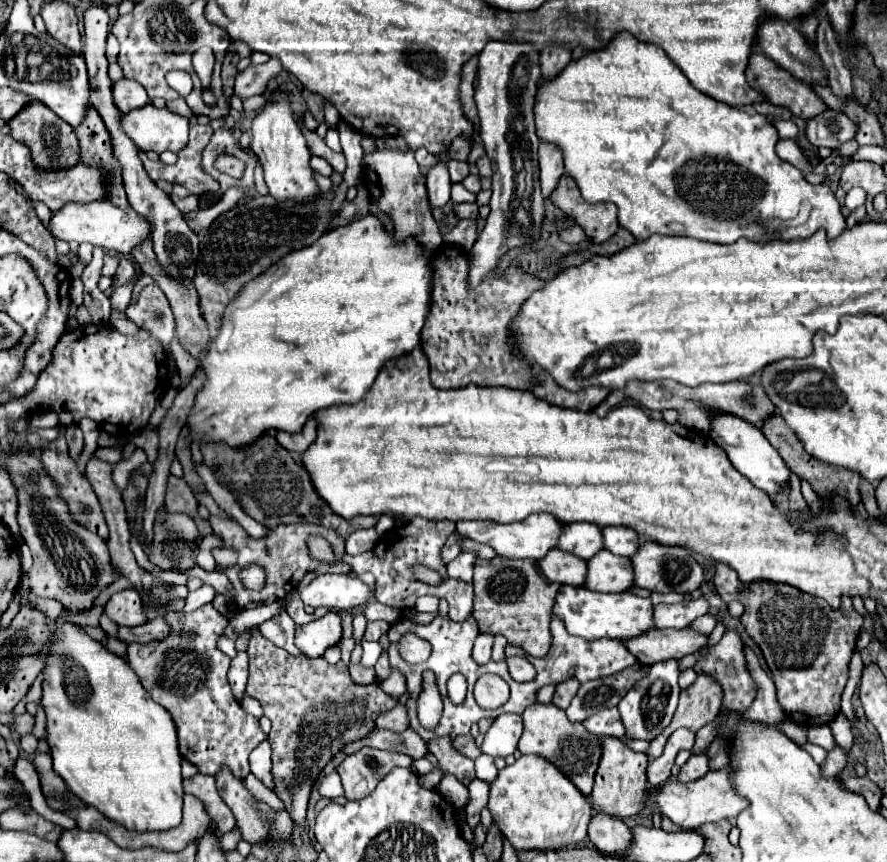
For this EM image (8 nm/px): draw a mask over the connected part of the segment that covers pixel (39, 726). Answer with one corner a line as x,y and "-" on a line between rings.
38,705
38,713
36,713
36,725
34,725
34,731
32,731
38,739
44,739
46,737
46,715
44,715
44,709
42,705

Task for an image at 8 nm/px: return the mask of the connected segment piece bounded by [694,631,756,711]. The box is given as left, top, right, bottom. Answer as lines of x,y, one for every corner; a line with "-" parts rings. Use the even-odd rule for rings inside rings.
726,631
724,637
720,639
720,643
716,643
716,645
708,651
708,655
702,657
702,659
694,665
694,669
696,669
698,673
700,673
700,671
702,671
702,673
710,673
710,675
714,675
714,677
718,679
718,683
720,683
722,689
724,689
722,705
734,707
734,709
740,709
740,711
746,711
746,709
752,705
752,701
754,701
754,697
756,697
756,683
754,683
754,679
752,679
752,675
750,675
750,671
748,671
748,667
746,667
744,645
742,645
742,641
740,641
740,637
738,637
736,631

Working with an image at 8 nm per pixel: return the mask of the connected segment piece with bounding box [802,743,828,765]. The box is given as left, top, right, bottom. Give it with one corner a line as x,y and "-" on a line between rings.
804,743
802,745
810,755
812,755
812,759
818,763
818,765
822,765
822,761
826,761
826,755
828,755
828,751
826,749
822,749
820,745
812,745
812,743

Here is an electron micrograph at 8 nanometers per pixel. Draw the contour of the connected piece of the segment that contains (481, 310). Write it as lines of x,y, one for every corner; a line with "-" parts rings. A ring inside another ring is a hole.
440,247
432,255
434,285
432,285
432,309
422,329
422,349
430,361
432,385
438,389
454,389
466,385
502,385
508,389
532,391
536,397
550,401
552,405
576,409
582,413
594,411
608,395
598,387
590,391
560,391
560,387
546,375
546,371
522,367
522,359
514,357
508,347
508,325
510,319
518,313
520,303
524,303
530,293
542,287
544,281
534,279
532,275
522,273
516,267
510,267
502,277
490,273
476,291
466,287
468,255
456,247

